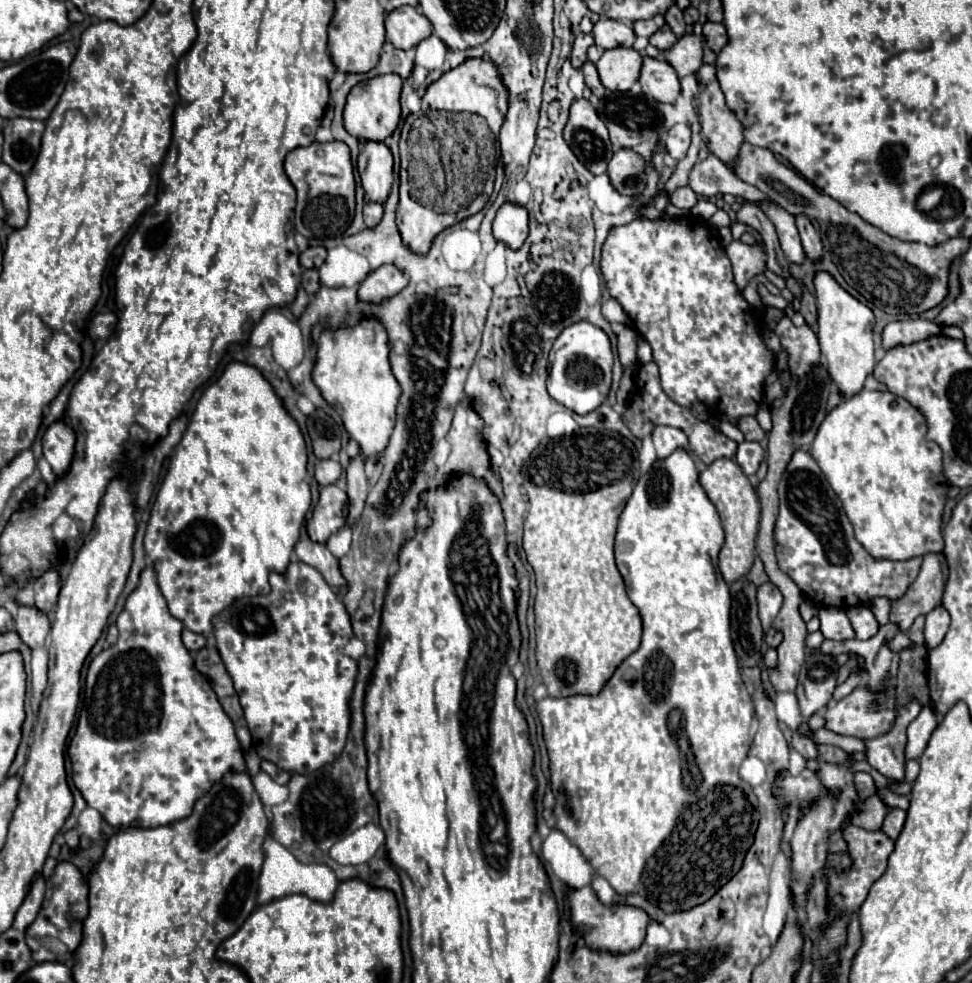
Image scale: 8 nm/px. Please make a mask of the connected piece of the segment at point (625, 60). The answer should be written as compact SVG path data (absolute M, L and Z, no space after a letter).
M633 47L607 49L597 61L601 83L609 91L629 91L631 85L639 79L641 61L643 55Z

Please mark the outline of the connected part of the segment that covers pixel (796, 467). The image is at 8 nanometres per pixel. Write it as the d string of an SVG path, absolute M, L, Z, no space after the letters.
M795 451L779 483L779 499L781 507L775 523L779 569L799 585L813 605L847 609L865 601L871 605L877 597L897 601L917 579L921 559L909 559L907 563L875 561L859 547L839 497L831 491L817 461L807 451Z

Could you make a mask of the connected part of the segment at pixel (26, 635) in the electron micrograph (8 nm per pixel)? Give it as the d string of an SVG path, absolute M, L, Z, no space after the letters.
M21 605L15 617L15 631L19 639L29 647L29 649L39 649L45 643L45 637L49 633L49 617L39 615L35 607Z

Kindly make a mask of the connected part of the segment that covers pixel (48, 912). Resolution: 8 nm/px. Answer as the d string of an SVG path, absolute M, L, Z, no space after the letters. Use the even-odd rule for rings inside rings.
M69 861L57 863L53 875L47 879L47 893L45 893L43 907L41 907L37 919L35 919L35 921L27 927L27 931L25 931L25 941L27 941L29 949L31 949L33 961L41 963L41 961L55 961L55 959L57 959L49 949L41 947L41 943L37 941L39 937L57 937L59 941L63 941L63 943L69 947L71 953L79 947L79 943L81 943L83 919L87 917L87 909L89 909L87 897L89 897L89 885L87 885L87 881L83 879L81 871L79 871L73 863L69 863ZM69 899L73 899L73 907L71 907Z

